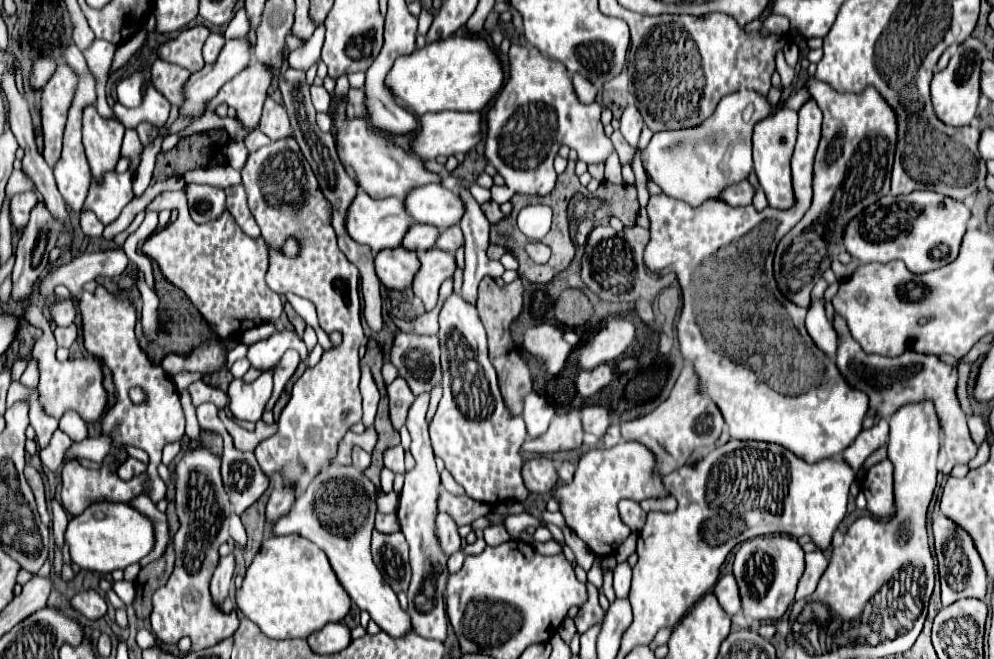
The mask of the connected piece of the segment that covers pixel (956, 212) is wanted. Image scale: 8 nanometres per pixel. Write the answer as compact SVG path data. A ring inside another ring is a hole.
M913 191L897 197L885 195L847 223L843 231L843 247L861 263L901 259L911 273L927 273L957 259L969 217L971 211L963 203L939 193ZM915 213L919 215L915 217ZM933 249L937 249L937 253L933 253Z

